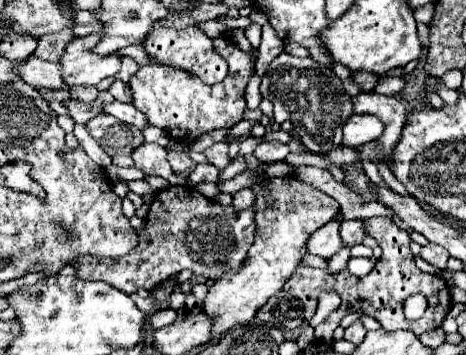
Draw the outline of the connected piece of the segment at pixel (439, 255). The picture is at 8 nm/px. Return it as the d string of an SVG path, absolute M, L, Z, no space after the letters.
M426 244L426 246L422 248L422 254L420 254L420 256L422 256L426 262L430 262L432 266L440 268L440 270L446 270L446 260L450 258L448 250L442 248L442 246L438 246L438 244Z

